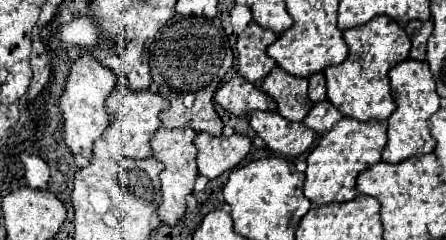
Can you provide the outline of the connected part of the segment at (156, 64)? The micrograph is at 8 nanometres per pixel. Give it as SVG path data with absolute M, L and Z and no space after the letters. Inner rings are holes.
M174 16L168 26L160 28L150 46L150 70L156 92L170 102L170 108L160 114L162 126L168 130L190 126L196 132L220 136L222 120L214 110L214 92L232 68L232 60L232 48L218 18L208 20L196 16Z

